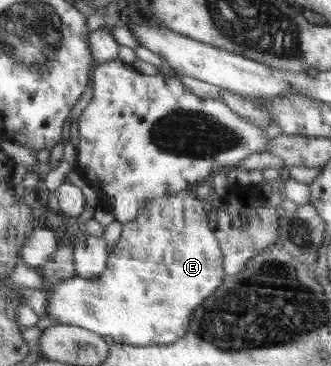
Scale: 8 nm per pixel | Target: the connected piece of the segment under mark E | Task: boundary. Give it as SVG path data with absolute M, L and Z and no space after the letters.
M187 193L169 194L158 197L155 200L149 201L146 207L139 212L133 221L128 221L122 224L122 234L119 241L115 244L113 251L110 253L110 261L107 270L95 280L87 280L81 277L73 277L72 279L63 281L57 287L48 289L49 303L47 303L47 316L53 317L60 324L77 325L85 330L97 333L101 336L110 336L115 342L125 345L145 346L152 344L175 344L178 340L182 340L189 332L189 325L194 319L194 313L202 307L202 305L214 296L214 293L221 289L225 283L225 273L223 270L223 254L220 250L219 242L214 236L213 231L207 225L207 213L205 207L201 203L201 199L195 199L193 195Z

